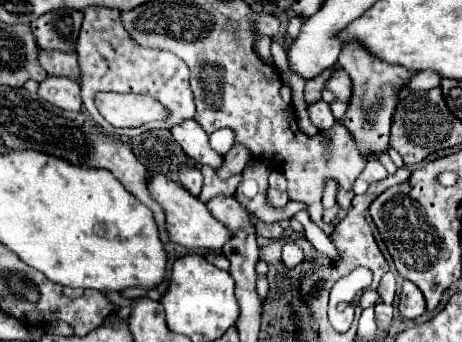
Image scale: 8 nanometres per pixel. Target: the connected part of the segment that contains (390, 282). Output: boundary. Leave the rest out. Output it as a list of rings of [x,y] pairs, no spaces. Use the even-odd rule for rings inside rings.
[[[386,273],[378,285],[378,295],[384,299],[384,303],[392,303],[396,295],[396,279],[392,273]]]

